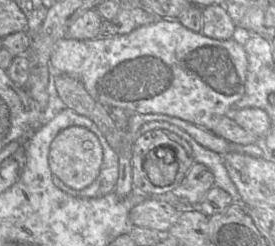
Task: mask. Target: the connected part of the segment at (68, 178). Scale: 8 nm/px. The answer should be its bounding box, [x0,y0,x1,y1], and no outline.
[48,126,103,190]

